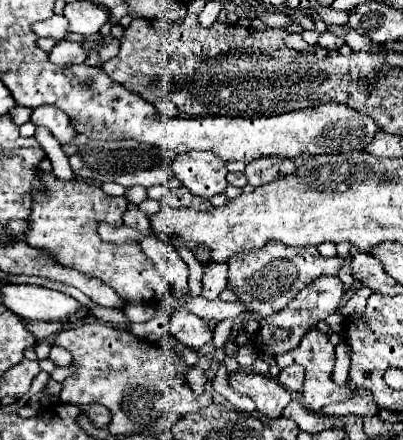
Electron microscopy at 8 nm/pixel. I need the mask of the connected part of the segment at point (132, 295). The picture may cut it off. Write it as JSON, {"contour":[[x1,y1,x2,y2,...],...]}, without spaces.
{"contour":[[38,170,38,180,42,182,44,188,32,192,32,212,28,216,28,232,26,232,28,246,48,252,50,256,56,258,58,264,62,264,66,268,74,268,82,274,100,278,108,286,116,288,116,292,120,292,120,296,124,296,126,300,148,304,152,300,162,302,166,298,168,284,158,276,156,264,152,264,142,254,142,248,138,244,106,244,100,240,100,236,96,236,96,224,100,220,108,220,110,224,122,222,122,214,126,212,126,206,128,206,128,200,124,200,124,196,112,198,112,196,104,194,100,186,88,186,78,180,58,180,54,176,54,172,44,172,44,170]]}

